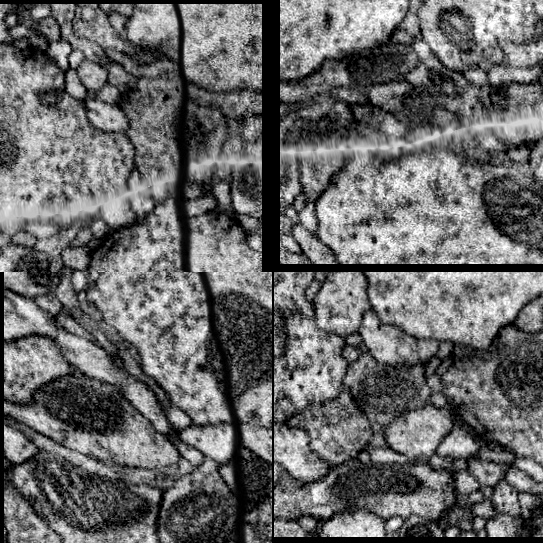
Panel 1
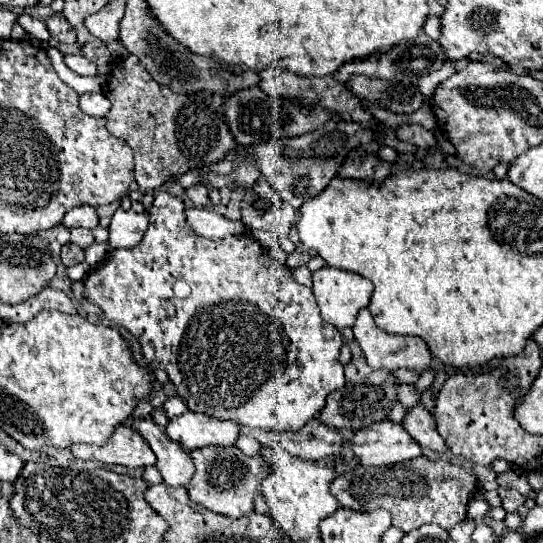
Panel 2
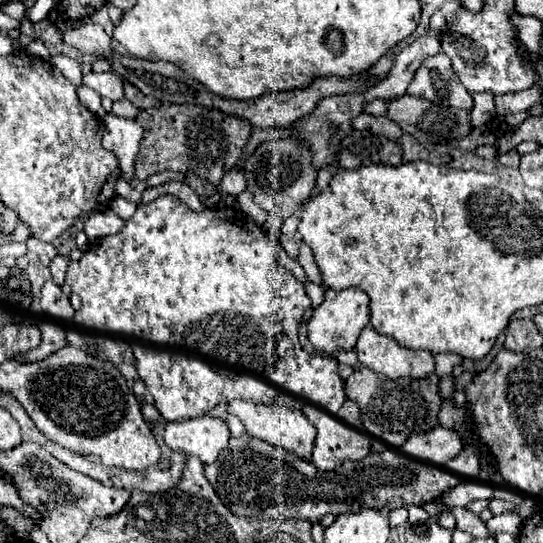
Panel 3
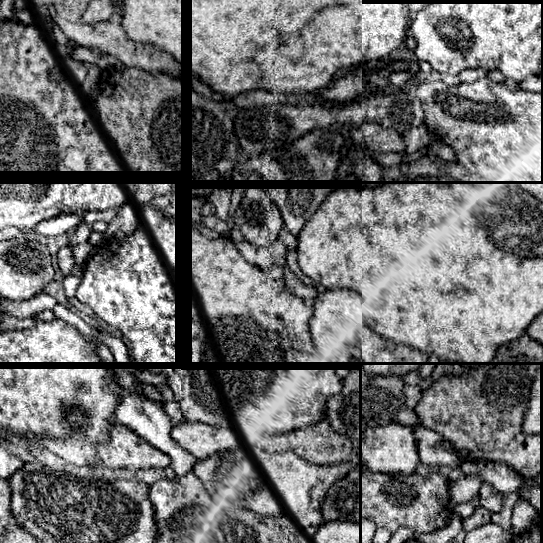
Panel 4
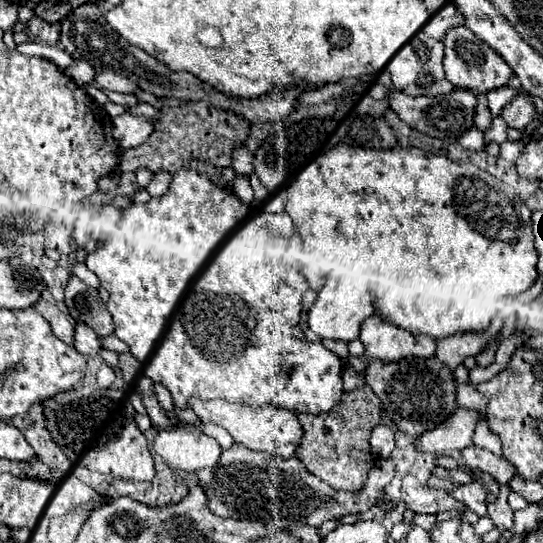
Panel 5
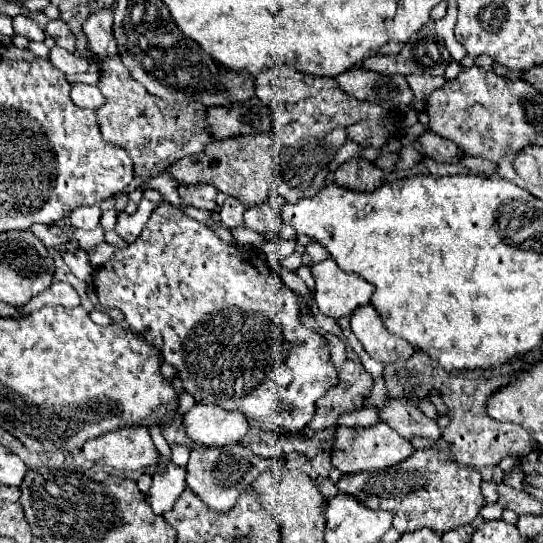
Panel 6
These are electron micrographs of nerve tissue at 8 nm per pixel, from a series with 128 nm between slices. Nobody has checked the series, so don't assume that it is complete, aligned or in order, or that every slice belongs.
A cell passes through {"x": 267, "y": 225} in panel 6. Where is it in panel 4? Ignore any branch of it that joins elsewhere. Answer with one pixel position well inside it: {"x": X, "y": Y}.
{"x": 259, "y": 217}

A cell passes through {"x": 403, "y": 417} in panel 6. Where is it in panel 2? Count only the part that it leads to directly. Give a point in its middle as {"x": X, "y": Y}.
{"x": 420, "y": 423}

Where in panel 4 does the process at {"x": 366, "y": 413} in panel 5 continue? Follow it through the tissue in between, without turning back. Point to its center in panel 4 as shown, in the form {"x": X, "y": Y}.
{"x": 319, "y": 444}

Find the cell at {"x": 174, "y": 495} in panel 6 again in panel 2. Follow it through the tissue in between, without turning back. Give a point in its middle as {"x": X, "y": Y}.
{"x": 178, "y": 469}

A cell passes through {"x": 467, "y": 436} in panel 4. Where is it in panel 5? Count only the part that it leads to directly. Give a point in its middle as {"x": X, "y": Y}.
{"x": 529, "y": 407}

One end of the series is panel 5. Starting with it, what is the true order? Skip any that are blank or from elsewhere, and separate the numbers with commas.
5, 3, 1, 4, 2, 6

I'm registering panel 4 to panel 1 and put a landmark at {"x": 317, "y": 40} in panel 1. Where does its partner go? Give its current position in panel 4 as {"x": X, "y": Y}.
{"x": 327, "y": 50}

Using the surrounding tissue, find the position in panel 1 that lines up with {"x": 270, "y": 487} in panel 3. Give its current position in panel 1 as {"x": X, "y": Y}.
{"x": 264, "y": 497}

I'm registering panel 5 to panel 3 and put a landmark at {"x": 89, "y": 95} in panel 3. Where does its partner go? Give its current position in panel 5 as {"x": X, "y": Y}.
{"x": 91, "y": 88}

